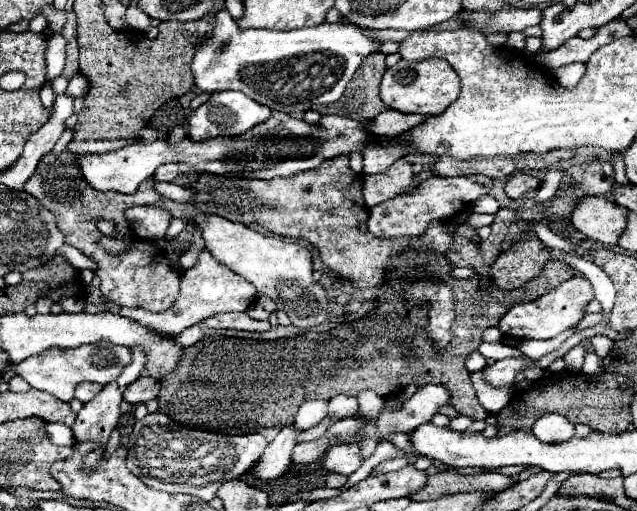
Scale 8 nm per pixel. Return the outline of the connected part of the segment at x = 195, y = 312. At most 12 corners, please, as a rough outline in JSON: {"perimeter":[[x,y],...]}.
{"perimeter":[[204,248],[164,312],[120,308],[178,336],[218,312],[244,312],[256,288]]}

